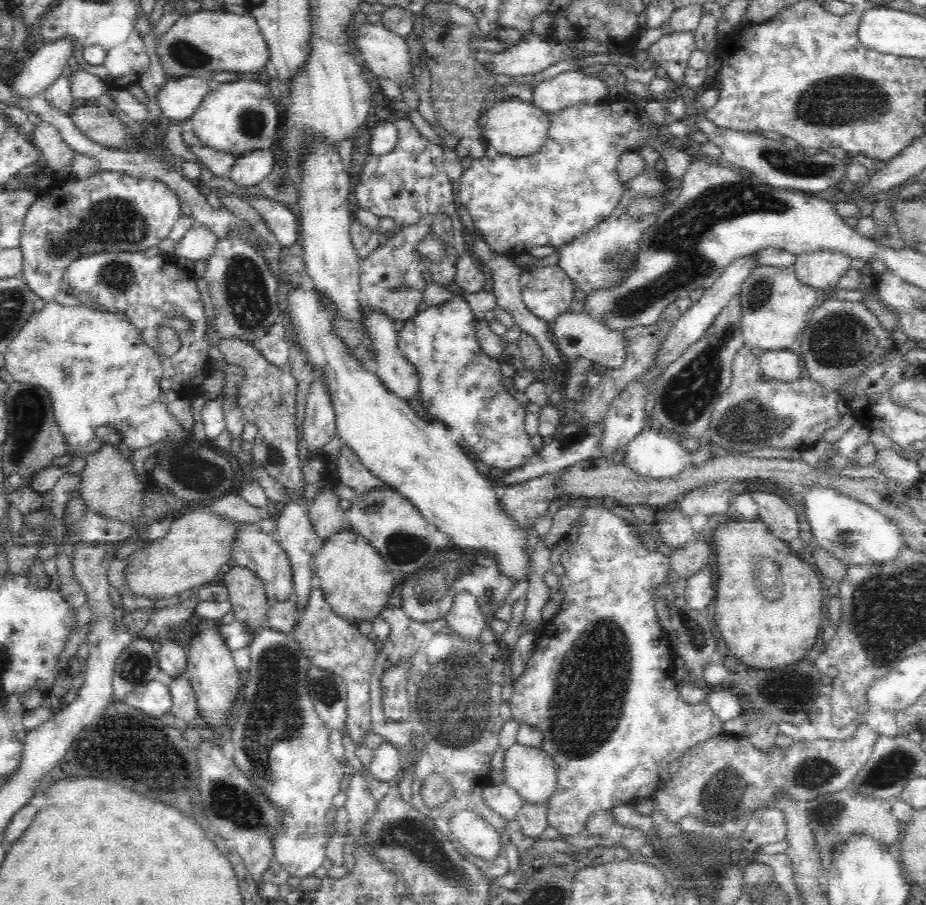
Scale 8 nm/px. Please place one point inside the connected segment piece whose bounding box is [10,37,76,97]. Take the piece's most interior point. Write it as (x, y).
(44, 65)

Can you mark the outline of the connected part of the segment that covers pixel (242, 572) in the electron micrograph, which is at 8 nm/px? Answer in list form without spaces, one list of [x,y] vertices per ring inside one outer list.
[[[237,565],[229,569],[227,573],[224,573],[221,583],[228,589],[234,619],[240,621],[242,625],[246,625],[254,635],[258,627],[267,625],[267,608],[269,606],[266,602],[269,598],[266,596],[262,581],[250,569]]]

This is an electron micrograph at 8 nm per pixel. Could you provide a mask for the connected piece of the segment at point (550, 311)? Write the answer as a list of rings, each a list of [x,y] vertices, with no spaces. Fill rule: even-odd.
[[[554,264],[542,268],[534,265],[523,271],[520,287],[526,310],[551,324],[559,314],[570,310],[576,285]]]

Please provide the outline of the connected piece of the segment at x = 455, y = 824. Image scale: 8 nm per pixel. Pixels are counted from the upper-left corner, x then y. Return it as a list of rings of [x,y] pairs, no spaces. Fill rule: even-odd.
[[[462,810],[452,814],[450,837],[456,838],[462,846],[476,857],[492,860],[497,856],[501,844],[498,832],[474,811]]]

